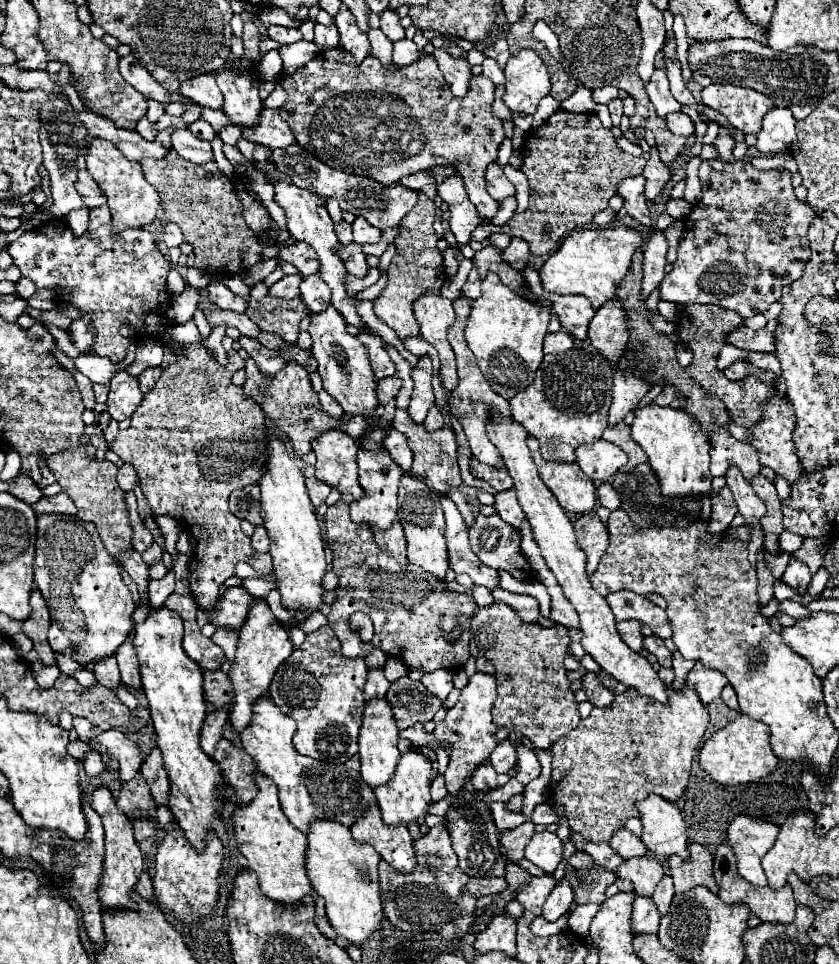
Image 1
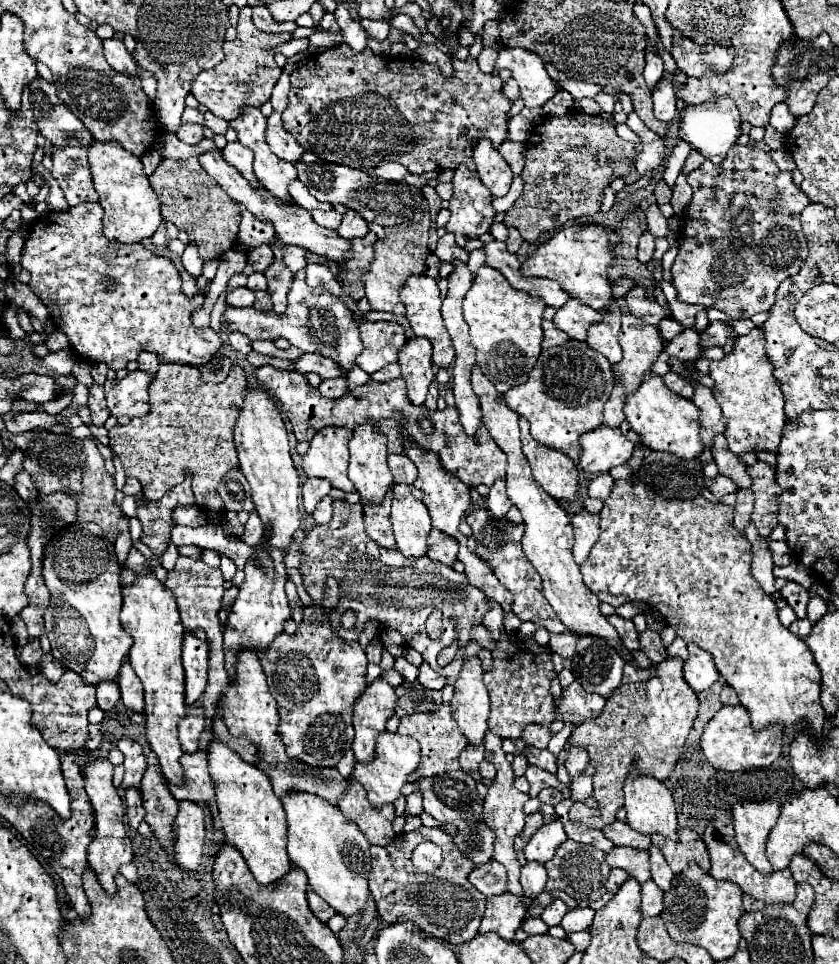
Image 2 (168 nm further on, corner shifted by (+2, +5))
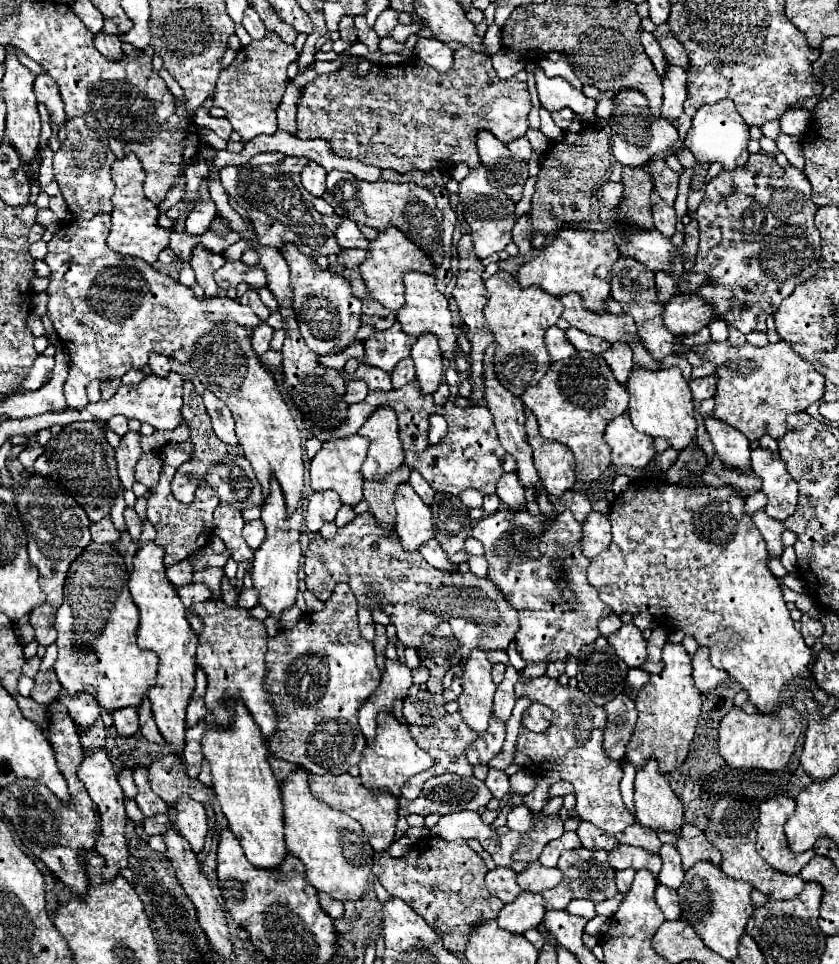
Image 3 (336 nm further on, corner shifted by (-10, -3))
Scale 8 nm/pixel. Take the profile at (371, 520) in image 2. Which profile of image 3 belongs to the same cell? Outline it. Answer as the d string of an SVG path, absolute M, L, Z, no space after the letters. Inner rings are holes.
M402 464L396 472L388 474L380 482L364 482L364 500L370 506L370 512L376 516L380 522L382 530L390 536L394 534L394 524L396 524L396 508L394 508L394 494L396 488L404 482L408 482L410 468Z

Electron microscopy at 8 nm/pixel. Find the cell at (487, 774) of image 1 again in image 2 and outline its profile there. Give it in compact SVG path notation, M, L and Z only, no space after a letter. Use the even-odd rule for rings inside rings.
M484 742L480 744L468 744L460 756L458 756L458 762L460 762L460 768L464 772L472 772L472 770L478 770L478 764L484 760Z

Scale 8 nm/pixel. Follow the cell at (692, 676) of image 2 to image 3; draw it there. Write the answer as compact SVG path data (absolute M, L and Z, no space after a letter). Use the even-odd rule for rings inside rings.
M698 648L698 652L692 658L692 664L694 664L694 674L692 674L694 676L694 686L702 694L708 694L714 688L718 688L728 676L724 670L718 670L710 664L710 652L706 648Z

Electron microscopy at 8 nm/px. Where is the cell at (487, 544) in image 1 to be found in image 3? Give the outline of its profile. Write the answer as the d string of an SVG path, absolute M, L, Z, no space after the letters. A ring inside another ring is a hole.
M498 510L478 520L472 536L484 544L488 578L496 582L508 604L518 612L520 628L516 632L516 644L526 662L554 662L566 660L568 656L578 658L580 648L592 644L600 636L598 620L612 614L612 610L598 598L598 590L586 582L590 560L582 554L582 524L574 520L570 510L564 510L552 522L542 516L530 516L526 510ZM558 558L582 600L582 606L576 610L568 608L550 578L552 560Z

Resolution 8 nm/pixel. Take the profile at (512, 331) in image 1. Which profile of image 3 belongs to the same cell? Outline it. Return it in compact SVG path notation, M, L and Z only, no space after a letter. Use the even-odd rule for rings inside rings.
M498 270L494 276L486 280L486 290L490 294L484 306L484 320L488 330L496 338L496 354L494 354L494 370L502 386L506 386L514 396L522 396L528 388L536 386L540 378L546 374L550 362L550 354L544 346L544 332L556 324L564 306L560 300L538 286L520 288L516 278L508 272Z

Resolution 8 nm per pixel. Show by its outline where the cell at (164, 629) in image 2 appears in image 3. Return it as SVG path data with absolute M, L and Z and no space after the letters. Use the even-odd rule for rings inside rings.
M148 542L146 546L138 548L134 556L134 572L130 576L130 594L140 610L140 626L136 642L140 648L148 648L158 654L158 676L156 684L148 690L148 698L152 702L154 720L158 724L160 734L164 740L174 746L176 756L180 758L180 752L184 750L184 732L186 732L186 706L194 692L194 670L196 670L196 646L198 636L192 630L190 622L186 620L186 608L176 592L176 588L170 584L170 580L164 574L164 562L162 562L164 550L162 546Z

